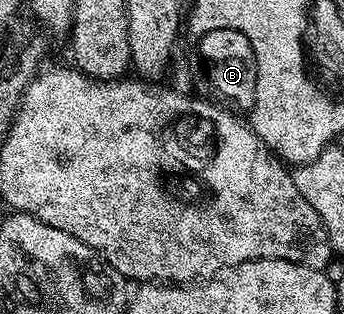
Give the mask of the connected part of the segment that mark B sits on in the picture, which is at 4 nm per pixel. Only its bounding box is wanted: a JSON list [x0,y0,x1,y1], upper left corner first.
[196,29,258,113]

